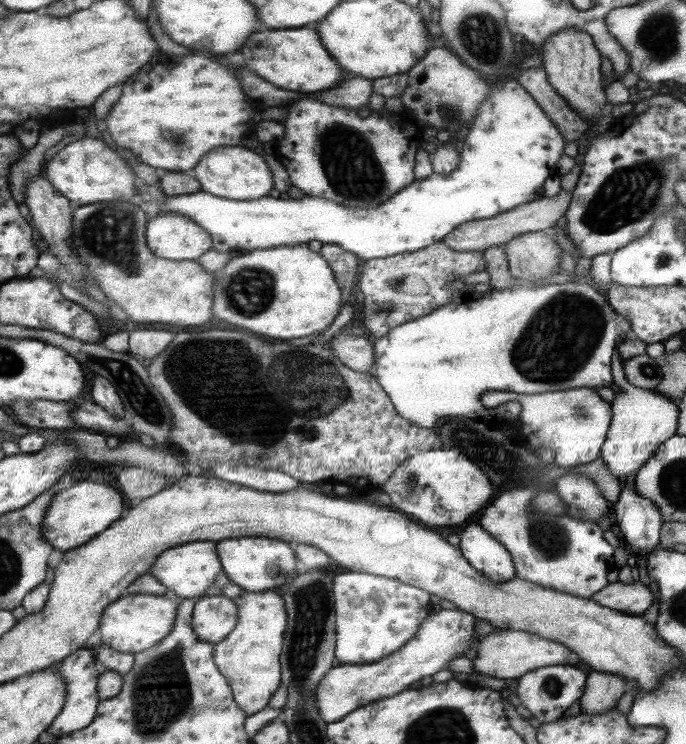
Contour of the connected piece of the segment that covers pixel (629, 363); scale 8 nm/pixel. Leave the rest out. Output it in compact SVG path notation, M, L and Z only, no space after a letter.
M646 353L629 358L624 363L627 380L642 389L657 388L663 382L663 368L659 361Z

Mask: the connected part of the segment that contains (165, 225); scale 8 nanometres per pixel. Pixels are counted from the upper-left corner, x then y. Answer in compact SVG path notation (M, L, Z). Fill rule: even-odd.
M179 214L150 217L146 232L151 251L170 260L196 261L214 247L207 230Z

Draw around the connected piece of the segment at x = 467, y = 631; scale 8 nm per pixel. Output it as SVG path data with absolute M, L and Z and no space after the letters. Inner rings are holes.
M441 609L433 612L420 625L420 631L408 640L408 643L394 651L391 655L368 664L341 664L332 667L322 676L320 686L316 688L315 702L319 714L329 725L346 717L352 710L374 703L384 698L394 697L394 694L406 690L412 682L422 680L424 676L446 672L448 664L464 656L464 652L477 644L474 640L476 616L461 609Z

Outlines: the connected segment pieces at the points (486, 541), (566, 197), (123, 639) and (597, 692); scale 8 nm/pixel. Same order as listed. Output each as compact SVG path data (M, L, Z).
M479 522L462 528L460 552L470 561L472 568L479 570L492 581L506 582L516 575L515 561L511 552L500 540L488 533Z
M561 189L554 196L534 200L533 202L520 205L512 211L507 211L493 217L492 219L476 220L470 223L461 224L455 231L448 234L444 240L446 245L458 252L484 251L490 247L505 246L507 242L530 232L551 231L556 224L561 222L569 209L572 201L572 193Z
M125 594L104 611L100 619L102 643L118 652L136 654L155 647L172 632L178 618L179 605L171 599L154 594Z
M591 671L587 674L587 686L580 699L582 714L599 716L617 707L629 683L616 673Z

